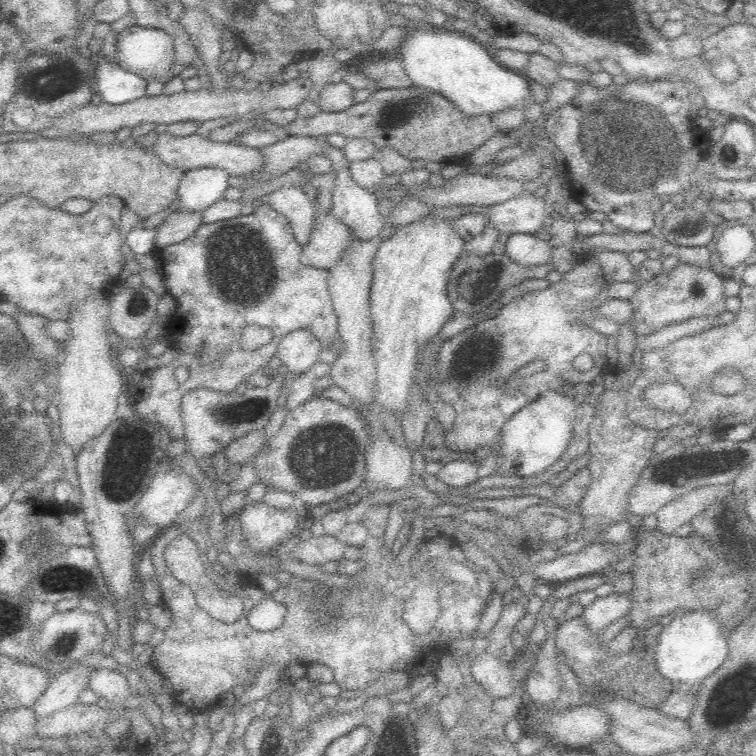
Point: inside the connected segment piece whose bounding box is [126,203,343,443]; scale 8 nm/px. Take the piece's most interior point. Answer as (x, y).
(226, 275)

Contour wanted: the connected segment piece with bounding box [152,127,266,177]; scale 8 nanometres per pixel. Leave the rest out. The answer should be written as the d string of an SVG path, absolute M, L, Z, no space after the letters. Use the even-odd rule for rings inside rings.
M160 127L153 151L160 157L162 162L182 172L194 170L195 168L218 167L226 170L230 176L242 177L244 174L256 174L260 168L266 168L264 155L257 148L252 148L239 142L214 142L210 137L194 133L185 137L176 137L166 133L164 127Z

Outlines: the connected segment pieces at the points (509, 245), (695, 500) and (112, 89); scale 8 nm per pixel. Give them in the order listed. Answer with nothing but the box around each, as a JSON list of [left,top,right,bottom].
[[505,234,554,266],[655,484,733,534],[94,59,146,104]]

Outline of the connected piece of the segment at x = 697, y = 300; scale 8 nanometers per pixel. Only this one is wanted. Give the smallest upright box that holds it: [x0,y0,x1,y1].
[629,262,727,337]

